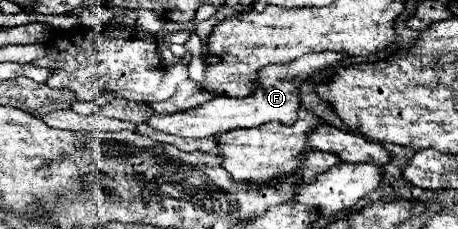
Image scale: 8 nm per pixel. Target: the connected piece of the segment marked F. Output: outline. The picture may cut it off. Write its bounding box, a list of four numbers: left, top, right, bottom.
[147,56,315,138]

